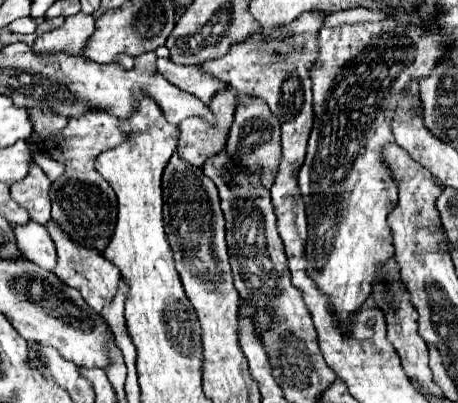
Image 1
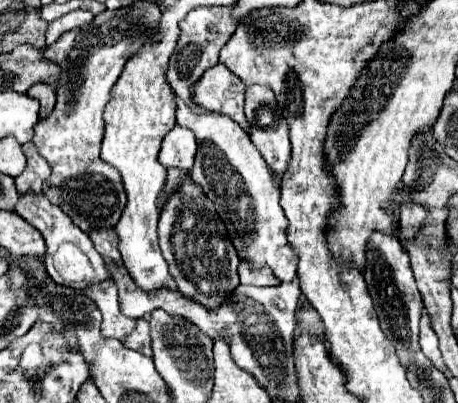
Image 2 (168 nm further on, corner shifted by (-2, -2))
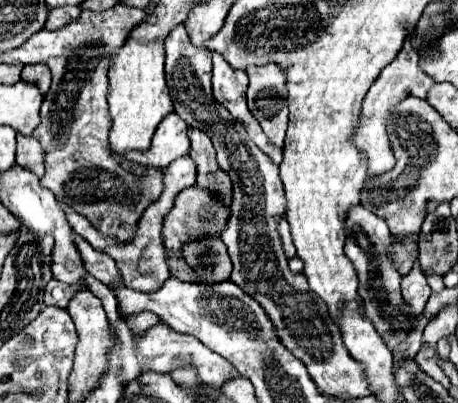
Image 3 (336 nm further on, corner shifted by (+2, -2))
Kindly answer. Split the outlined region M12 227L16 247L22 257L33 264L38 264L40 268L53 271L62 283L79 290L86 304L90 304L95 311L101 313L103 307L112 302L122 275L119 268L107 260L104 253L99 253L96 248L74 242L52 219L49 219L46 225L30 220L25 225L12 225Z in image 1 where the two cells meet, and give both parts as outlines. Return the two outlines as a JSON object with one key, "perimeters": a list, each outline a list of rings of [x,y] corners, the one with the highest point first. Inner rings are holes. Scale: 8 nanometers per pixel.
{"perimeters":[[[[49,219],[45,225],[47,232],[51,235],[56,249],[57,261],[53,274],[62,280],[62,283],[79,290],[81,296],[86,300],[86,304],[90,304],[97,312],[102,312],[105,305],[112,302],[112,298],[116,295],[121,279],[121,271],[119,268],[107,260],[104,253],[99,253],[96,248],[86,247],[83,244],[74,242],[66,232],[56,224],[55,220]]],[[[30,220],[25,225],[12,225],[16,247],[22,257],[38,264],[40,268],[52,271],[55,268],[56,249],[45,225]]]]}

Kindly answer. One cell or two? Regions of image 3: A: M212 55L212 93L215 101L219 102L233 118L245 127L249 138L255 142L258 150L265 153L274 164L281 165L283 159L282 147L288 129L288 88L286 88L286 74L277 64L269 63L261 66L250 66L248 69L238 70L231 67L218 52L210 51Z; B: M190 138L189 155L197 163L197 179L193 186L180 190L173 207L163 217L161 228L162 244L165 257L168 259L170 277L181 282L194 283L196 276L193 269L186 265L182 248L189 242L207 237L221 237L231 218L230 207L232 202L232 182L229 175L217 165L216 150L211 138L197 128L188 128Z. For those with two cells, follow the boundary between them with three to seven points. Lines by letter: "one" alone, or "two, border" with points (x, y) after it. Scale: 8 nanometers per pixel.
A: two, border (245, 71), (245, 99), (248, 110), (258, 121), (265, 136), (281, 147)
B: two, border (195, 183), (219, 196), (229, 207)

